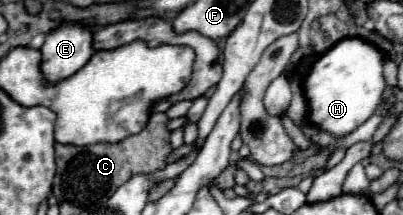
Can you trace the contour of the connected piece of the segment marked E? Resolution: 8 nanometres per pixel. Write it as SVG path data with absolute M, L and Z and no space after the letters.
M63 22L47 34L41 54L41 70L47 82L69 78L93 56L93 32L81 22Z

